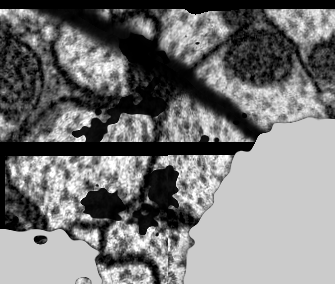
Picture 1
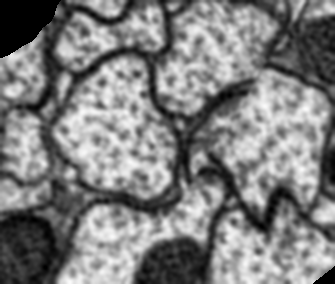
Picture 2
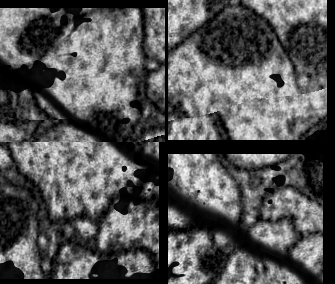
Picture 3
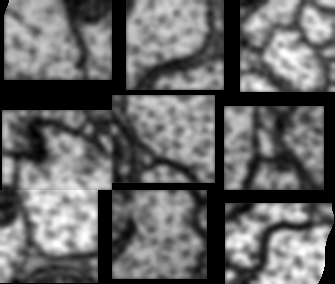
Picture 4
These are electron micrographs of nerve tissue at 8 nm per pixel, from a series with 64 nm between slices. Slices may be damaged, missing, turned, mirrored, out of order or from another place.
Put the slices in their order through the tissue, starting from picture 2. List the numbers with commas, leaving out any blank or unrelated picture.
2, 4, 3, 1

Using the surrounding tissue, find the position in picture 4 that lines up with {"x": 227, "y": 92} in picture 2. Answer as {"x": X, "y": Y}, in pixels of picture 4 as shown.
{"x": 131, "y": 239}

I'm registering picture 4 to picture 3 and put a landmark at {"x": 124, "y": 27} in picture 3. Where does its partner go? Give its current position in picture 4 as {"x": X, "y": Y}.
{"x": 41, "y": 138}

